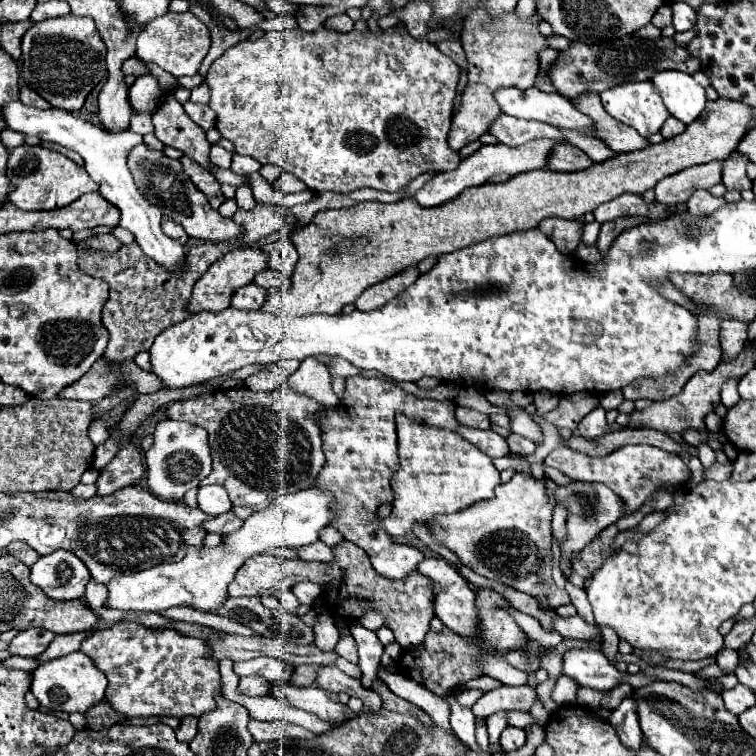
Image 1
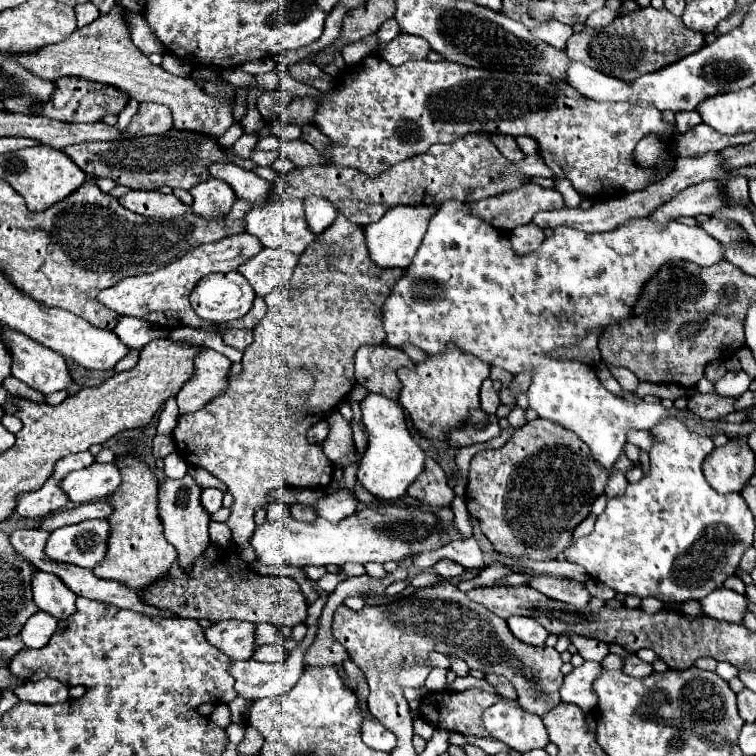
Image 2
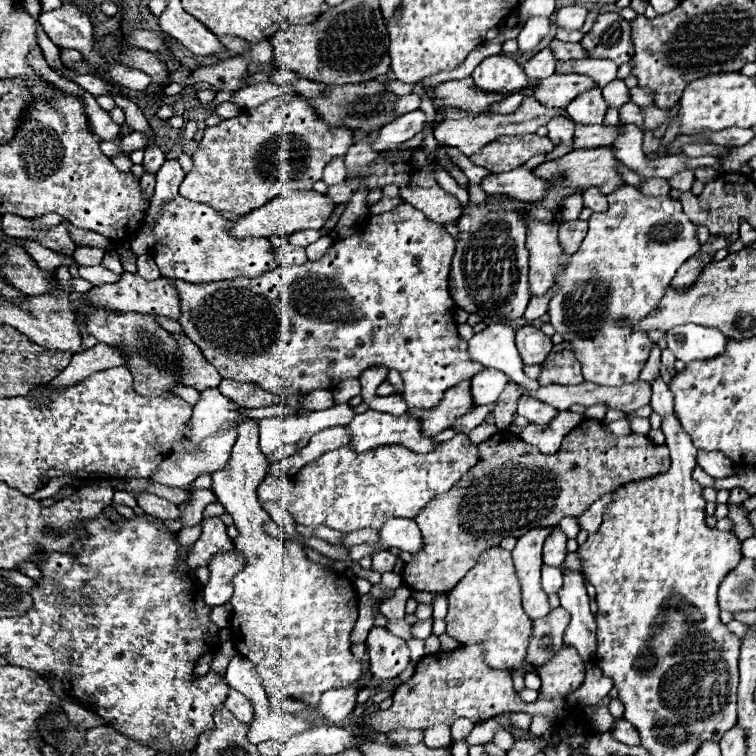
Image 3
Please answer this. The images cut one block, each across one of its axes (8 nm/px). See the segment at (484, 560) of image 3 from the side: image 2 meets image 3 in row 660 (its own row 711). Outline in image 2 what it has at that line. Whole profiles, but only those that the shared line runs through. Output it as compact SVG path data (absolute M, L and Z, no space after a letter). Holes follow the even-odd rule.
M498 700L484 712L484 726L496 740L518 752L544 748L548 744L542 718L524 712L524 708L516 704L512 706L508 700Z

